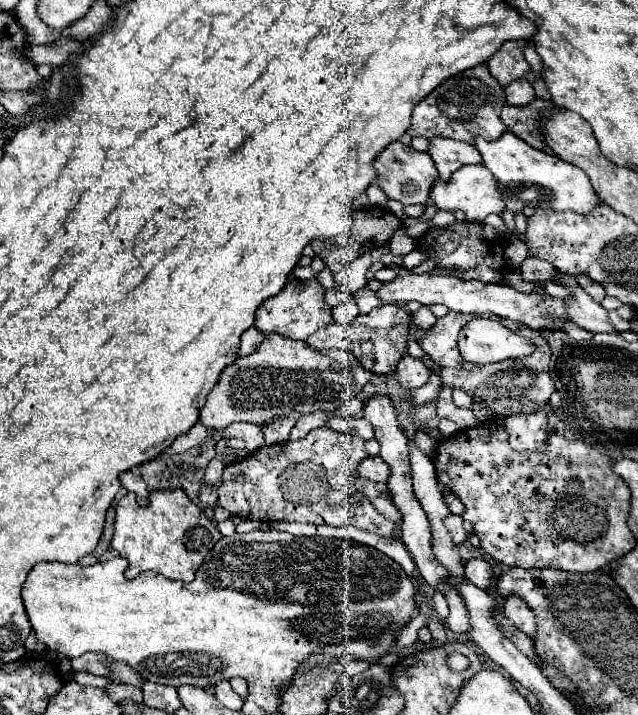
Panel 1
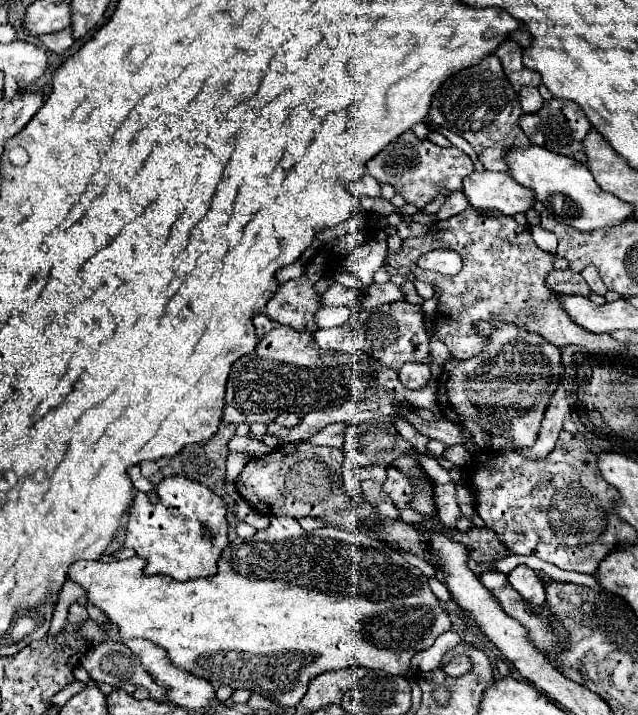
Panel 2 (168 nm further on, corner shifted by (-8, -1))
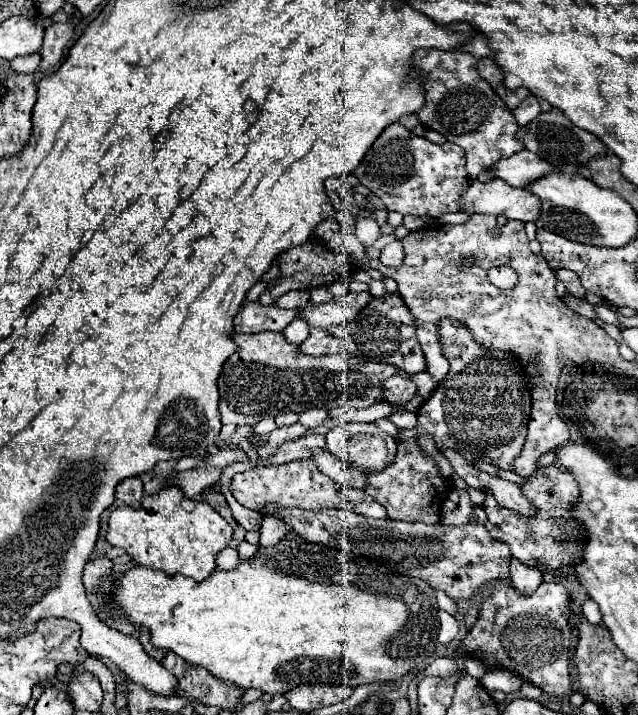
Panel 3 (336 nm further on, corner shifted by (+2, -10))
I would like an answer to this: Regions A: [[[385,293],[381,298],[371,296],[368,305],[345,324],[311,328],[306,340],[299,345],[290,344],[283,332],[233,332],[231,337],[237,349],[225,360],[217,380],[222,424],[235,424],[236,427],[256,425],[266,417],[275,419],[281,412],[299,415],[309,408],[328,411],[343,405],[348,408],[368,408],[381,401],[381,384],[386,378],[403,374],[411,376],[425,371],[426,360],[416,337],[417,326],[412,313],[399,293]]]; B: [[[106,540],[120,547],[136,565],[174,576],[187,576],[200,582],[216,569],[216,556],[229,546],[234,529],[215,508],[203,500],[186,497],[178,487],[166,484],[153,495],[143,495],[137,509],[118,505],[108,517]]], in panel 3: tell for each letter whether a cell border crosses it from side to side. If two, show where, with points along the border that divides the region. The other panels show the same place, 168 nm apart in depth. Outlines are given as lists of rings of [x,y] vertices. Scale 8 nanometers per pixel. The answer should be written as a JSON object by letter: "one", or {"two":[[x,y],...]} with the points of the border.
{"A":{"two":[[299,345],[309,355],[350,354],[366,360],[392,363],[400,367],[405,373]]},"B":"one"}

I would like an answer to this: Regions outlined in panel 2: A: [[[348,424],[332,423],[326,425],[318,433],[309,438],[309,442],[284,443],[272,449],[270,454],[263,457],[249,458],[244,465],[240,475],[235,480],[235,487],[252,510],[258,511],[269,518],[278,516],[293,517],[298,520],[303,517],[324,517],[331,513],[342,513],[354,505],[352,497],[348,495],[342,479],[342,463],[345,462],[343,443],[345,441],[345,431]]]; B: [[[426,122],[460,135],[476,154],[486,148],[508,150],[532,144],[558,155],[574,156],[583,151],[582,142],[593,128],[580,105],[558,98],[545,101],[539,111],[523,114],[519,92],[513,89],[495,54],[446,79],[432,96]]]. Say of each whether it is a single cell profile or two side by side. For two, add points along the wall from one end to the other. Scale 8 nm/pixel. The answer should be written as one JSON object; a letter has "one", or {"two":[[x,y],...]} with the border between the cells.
{"A":{"two":[[310,441],[318,445],[333,445],[342,448]]},"B":{"two":[[523,114],[517,120],[517,124],[530,144]]}}

